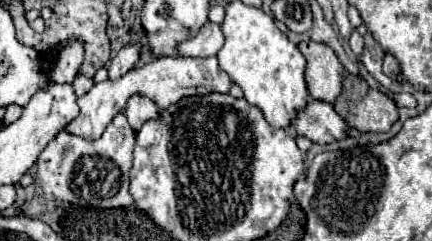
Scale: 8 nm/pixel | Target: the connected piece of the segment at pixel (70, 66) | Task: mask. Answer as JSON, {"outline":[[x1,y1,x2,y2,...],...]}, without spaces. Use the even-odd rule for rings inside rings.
{"outline":[[70,41,58,55,54,69,50,71,50,79,54,83,72,83,78,75,78,67,82,65,84,49,80,41]]}

